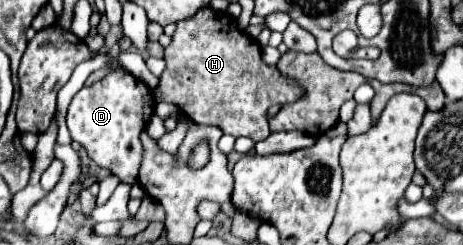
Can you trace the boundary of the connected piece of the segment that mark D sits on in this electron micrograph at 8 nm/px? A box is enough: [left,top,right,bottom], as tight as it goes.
[67,71,155,183]

